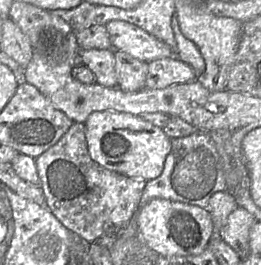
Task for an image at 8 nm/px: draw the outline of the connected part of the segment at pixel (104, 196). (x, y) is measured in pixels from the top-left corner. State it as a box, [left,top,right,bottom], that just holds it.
[36,122,146,243]

